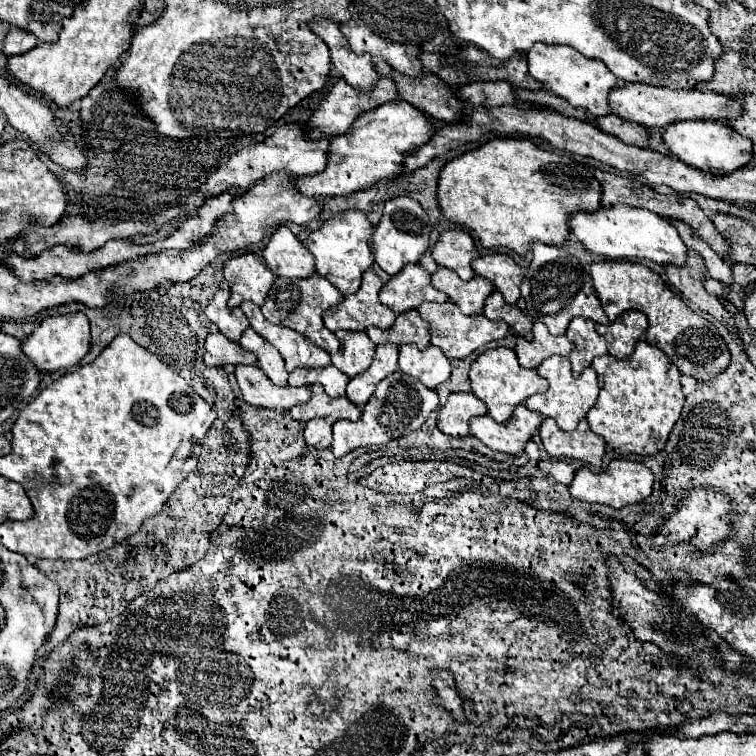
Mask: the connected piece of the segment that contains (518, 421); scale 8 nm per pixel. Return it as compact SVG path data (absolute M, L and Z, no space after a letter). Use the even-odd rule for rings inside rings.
M518 405L506 423L496 423L490 415L470 419L470 433L478 437L492 451L516 455L524 451L524 445L536 435L542 423L542 415Z

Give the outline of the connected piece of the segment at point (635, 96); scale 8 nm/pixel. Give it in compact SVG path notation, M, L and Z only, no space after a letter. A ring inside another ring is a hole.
M624 83L622 87L616 87L610 91L610 107L612 113L616 113L622 119L630 119L634 123L642 123L644 127L666 127L676 121L688 121L688 119L716 119L716 121L730 121L736 119L742 113L742 107L736 99L710 93L710 91L672 91L666 87L654 87L644 83Z

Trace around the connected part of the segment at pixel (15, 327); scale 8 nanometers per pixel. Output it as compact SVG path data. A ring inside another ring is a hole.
M6 321L6 323L2 323L2 329L4 329L6 333L10 333L12 337L20 339L20 341L24 341L26 337L30 337L36 327L38 327L38 323L32 323L32 321L22 321L22 323Z

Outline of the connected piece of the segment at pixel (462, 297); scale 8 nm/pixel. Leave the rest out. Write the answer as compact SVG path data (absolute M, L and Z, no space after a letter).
M442 267L432 275L432 285L444 291L464 315L480 315L484 311L484 299L494 291L494 285L484 277L462 281L454 271Z

